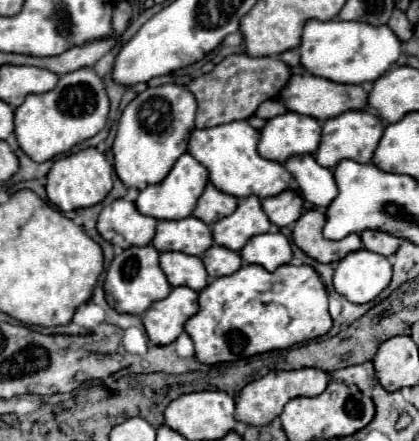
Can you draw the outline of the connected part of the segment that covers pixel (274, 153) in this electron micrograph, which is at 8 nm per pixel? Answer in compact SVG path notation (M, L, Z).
M299 113L273 117L261 129L259 155L277 163L285 163L293 155L315 153L321 141L321 123Z

